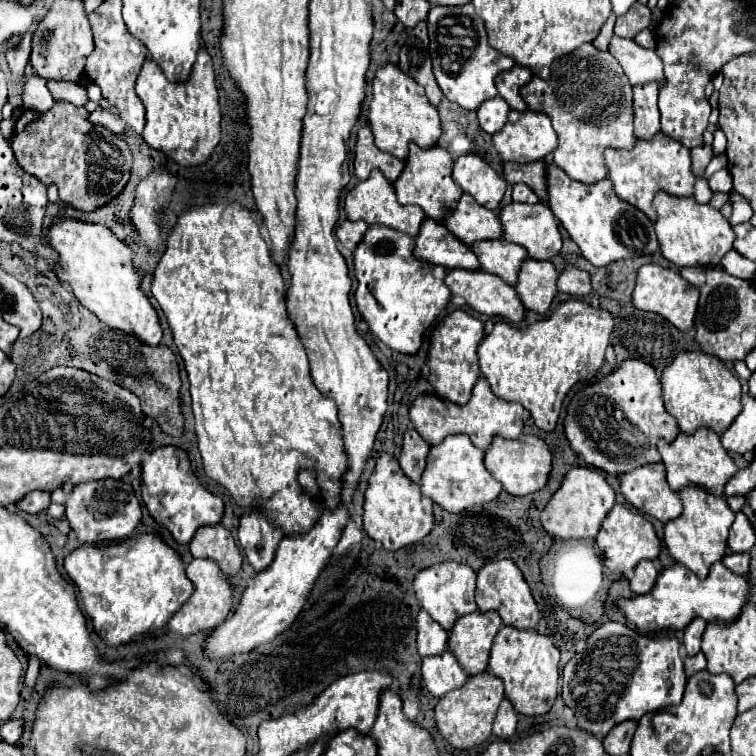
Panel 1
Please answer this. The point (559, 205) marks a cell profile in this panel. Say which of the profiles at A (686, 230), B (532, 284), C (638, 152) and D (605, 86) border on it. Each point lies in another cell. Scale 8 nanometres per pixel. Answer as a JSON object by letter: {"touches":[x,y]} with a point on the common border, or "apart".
{"A":{"touches":[656,236]},"B":"apart","C":{"touches":[628,202]},"D":{"touches":[575,178]}}

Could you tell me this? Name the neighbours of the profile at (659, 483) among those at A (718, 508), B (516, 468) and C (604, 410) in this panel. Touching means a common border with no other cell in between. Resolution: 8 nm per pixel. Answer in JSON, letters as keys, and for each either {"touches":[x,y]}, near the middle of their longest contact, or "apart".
{"A":{"touches":[681,509]},"B":"apart","C":{"touches":[640,466]}}

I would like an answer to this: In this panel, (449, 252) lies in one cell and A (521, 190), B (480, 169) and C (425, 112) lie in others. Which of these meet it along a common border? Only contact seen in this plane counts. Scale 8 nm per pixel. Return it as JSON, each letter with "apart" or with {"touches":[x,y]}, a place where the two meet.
{"A":"apart","B":"apart","C":"apart"}

